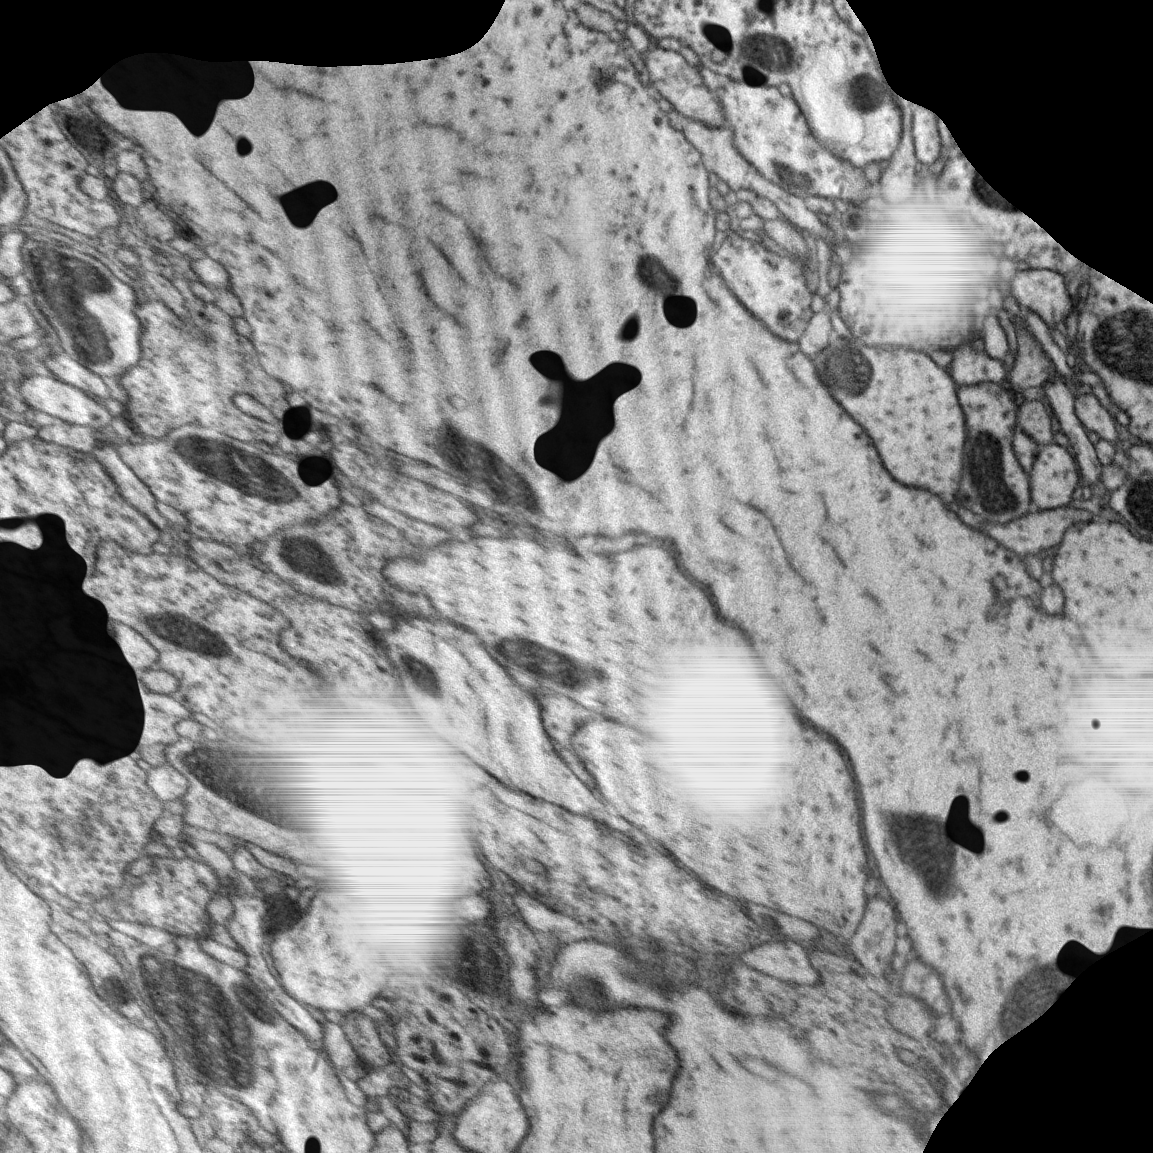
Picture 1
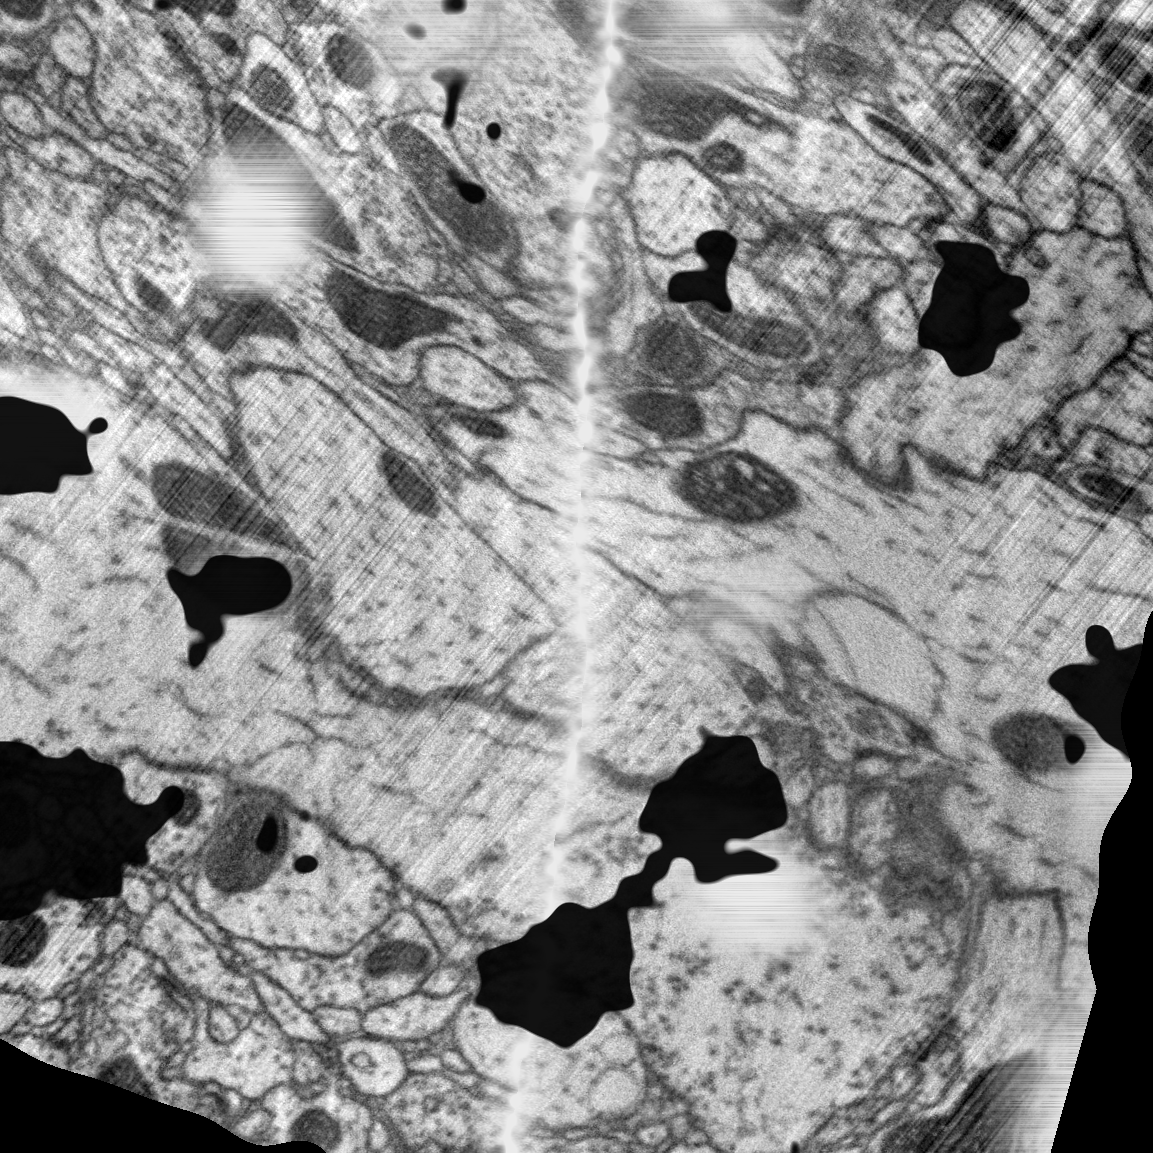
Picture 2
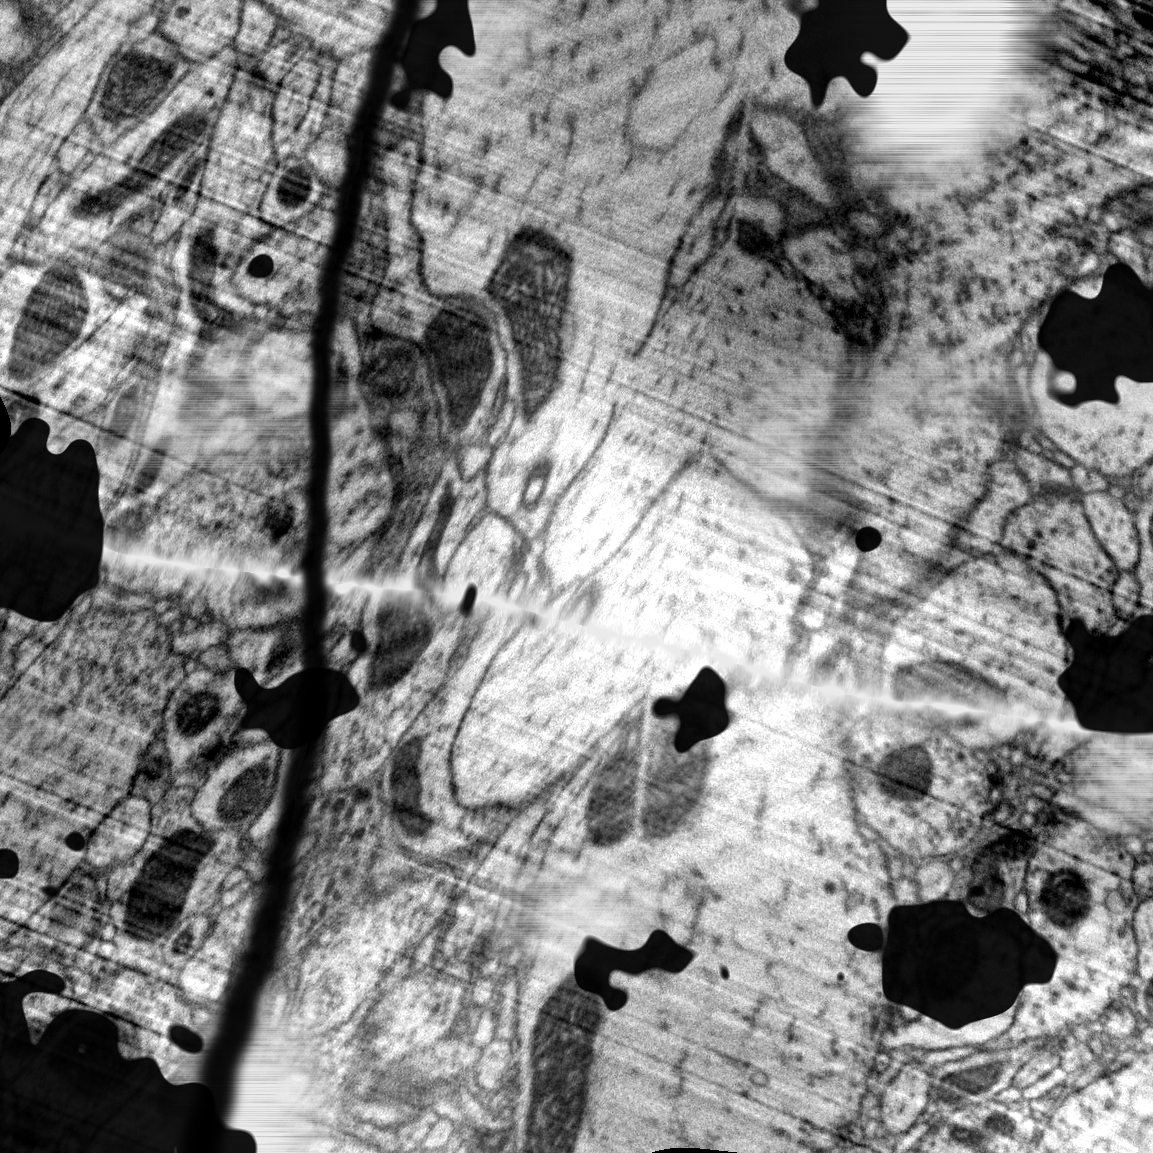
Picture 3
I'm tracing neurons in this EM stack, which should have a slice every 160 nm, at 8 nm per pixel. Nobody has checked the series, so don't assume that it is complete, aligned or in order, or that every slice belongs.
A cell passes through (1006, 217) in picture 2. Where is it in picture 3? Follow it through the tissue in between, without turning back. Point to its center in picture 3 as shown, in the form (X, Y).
(257, 26)

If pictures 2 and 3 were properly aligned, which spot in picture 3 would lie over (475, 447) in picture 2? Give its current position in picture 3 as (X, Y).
(536, 539)

